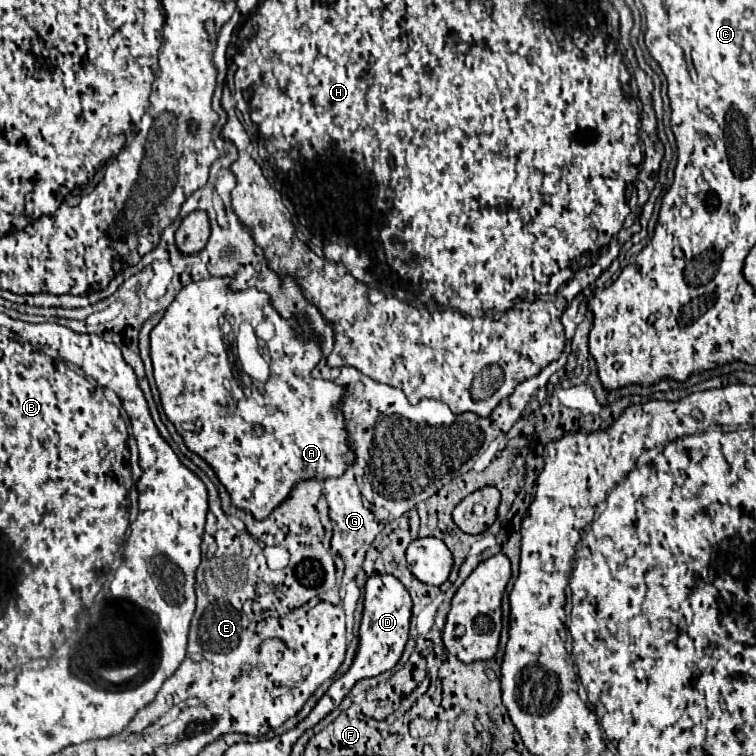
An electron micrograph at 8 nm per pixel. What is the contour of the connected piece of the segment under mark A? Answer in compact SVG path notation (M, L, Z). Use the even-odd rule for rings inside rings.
M209 277L195 283L185 285L167 307L161 321L151 329L149 343L151 343L151 361L155 383L161 395L161 405L167 419L175 425L177 433L183 437L189 451L197 453L205 459L219 481L225 485L227 493L231 495L231 503L237 509L249 511L255 519L265 519L277 505L281 505L293 491L293 487L301 481L309 479L327 479L327 477L341 477L353 463L355 463L355 449L345 429L341 401L345 399L345 389L333 381L315 379L311 371L321 361L319 339L315 335L297 335L297 317L283 319L279 311L273 307L267 293L257 291L255 287L233 291L231 277ZM233 315L242 321L249 321L253 327L261 321L273 323L274 337L267 343L267 360L270 364L270 378L264 384L265 394L254 392L252 397L264 407L272 407L271 414L261 422L263 433L251 435L251 425L243 421L237 411L237 403L231 393L227 393L225 379L233 377L228 353L223 345L223 333L217 323L217 317Z

